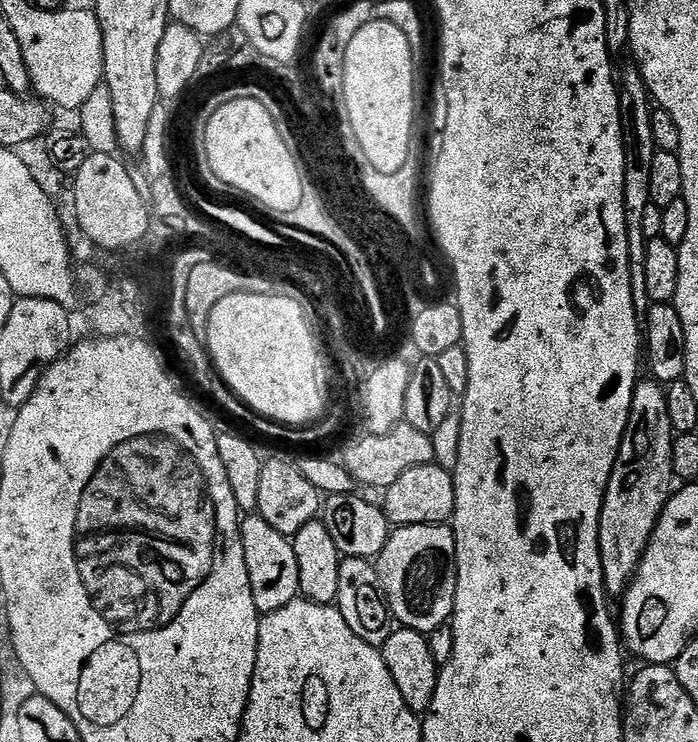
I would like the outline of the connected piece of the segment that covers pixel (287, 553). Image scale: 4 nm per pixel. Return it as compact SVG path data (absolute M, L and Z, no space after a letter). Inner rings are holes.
M248 514L241 519L240 537L246 570L250 574L254 606L262 614L282 610L282 606L300 596L298 558L292 549L291 539L278 534L278 530L274 530L274 526L270 526L270 522L263 520L259 514Z

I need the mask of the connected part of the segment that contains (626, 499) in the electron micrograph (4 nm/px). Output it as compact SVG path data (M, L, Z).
M651 378L644 379L637 383L634 390L630 418L620 443L616 465L610 474L610 482L604 495L604 505L600 511L600 557L602 558L604 590L612 598L623 597L624 591L632 583L632 575L635 574L636 568L640 564L642 554L648 545L648 539L652 537L654 526L658 522L669 496L674 491L674 485L672 485L672 480L674 481L672 470L674 431L667 410L667 391L657 381Z

